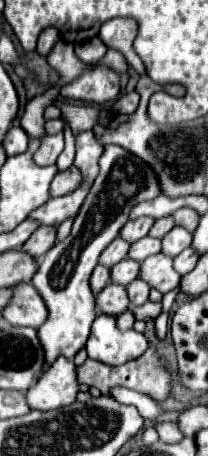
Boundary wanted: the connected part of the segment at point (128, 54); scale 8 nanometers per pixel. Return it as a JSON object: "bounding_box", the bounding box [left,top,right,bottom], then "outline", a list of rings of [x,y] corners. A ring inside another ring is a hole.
{"bounding_box":[98,17,146,75],"outline":[[[116,17],[112,21],[106,21],[102,27],[100,27],[100,33],[98,37],[102,39],[102,43],[106,47],[112,47],[112,49],[118,49],[124,53],[126,61],[136,69],[138,75],[146,75],[146,69],[140,61],[140,57],[134,53],[132,49],[132,41],[136,37],[136,21],[132,19],[126,19],[126,17]]]}

